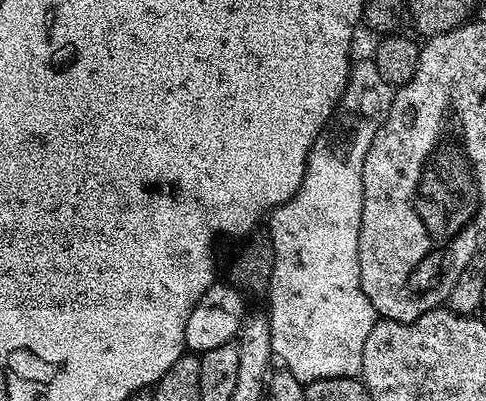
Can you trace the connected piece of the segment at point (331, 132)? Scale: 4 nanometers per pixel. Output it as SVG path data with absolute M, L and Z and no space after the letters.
M373 60L366 62L355 61L350 68L350 79L342 93L342 99L338 102L338 107L334 110L334 116L327 122L326 127L319 132L315 138L312 148L306 157L306 171L304 180L292 196L283 206L277 206L270 211L268 215L268 233L272 244L274 245L274 267L272 268L272 280L270 281L270 293L268 301L268 313L270 316L270 331L272 332L272 348L274 349L274 358L296 380L303 384L318 381L321 378L350 377L358 378L362 372L362 361L364 360L364 340L368 340L368 332L372 332L376 321L376 315L368 296L364 296L362 285L360 284L360 264L358 263L358 237L360 236L360 216L362 215L362 177L364 176L364 156L368 156L368 148L372 148L372 140L376 140L376 132L384 124L384 120L390 111L390 100L392 97L392 87L380 76Z

